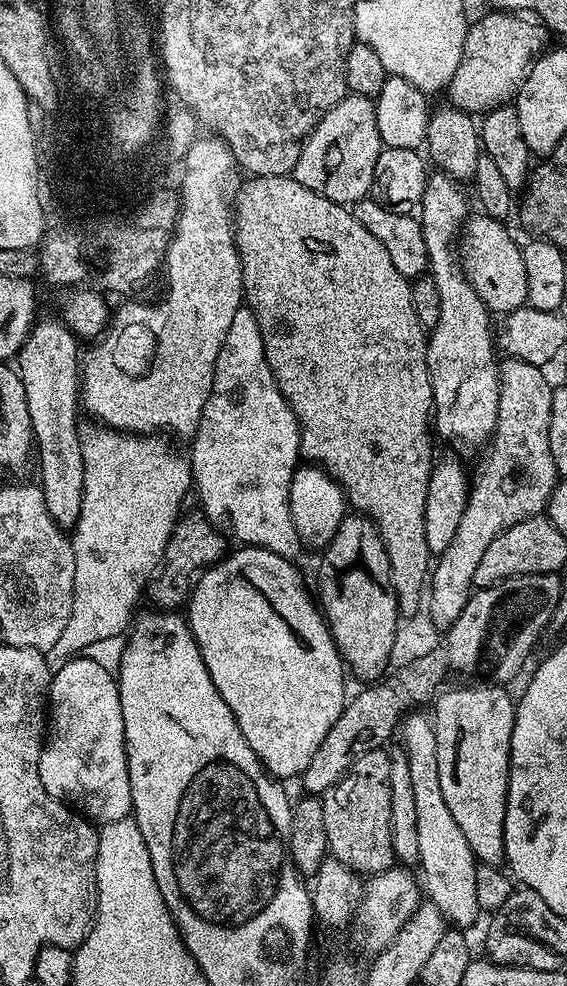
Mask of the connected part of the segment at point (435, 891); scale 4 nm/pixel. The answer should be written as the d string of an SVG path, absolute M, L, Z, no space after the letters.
M405 715L402 720L404 741L402 747L410 762L410 782L414 782L414 802L418 813L418 861L419 879L425 897L444 916L449 925L460 930L468 927L482 916L476 897L474 874L478 863L470 850L470 842L454 822L446 802L442 798L442 786L438 779L438 746L434 738L431 719L424 716Z

